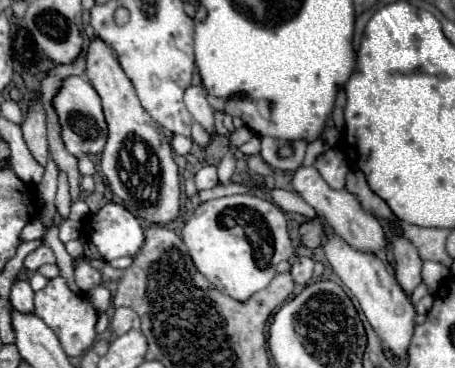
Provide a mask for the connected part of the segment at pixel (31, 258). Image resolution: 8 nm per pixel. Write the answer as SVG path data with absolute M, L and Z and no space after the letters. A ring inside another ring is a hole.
M31 252L31 254L25 258L25 268L27 268L27 270L39 270L39 266L51 264L51 262L55 262L53 252Z

